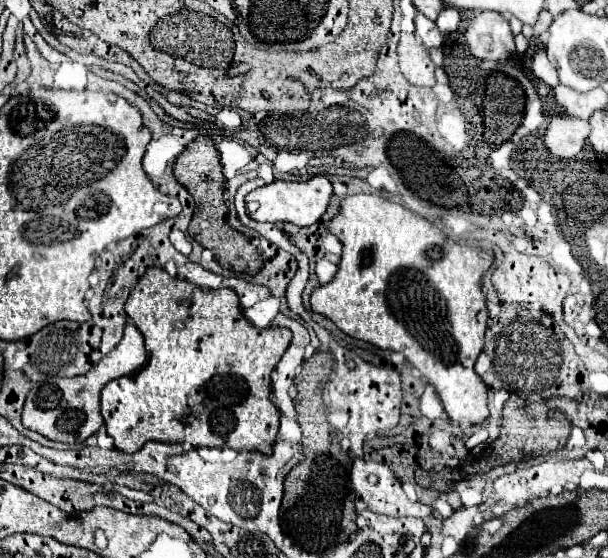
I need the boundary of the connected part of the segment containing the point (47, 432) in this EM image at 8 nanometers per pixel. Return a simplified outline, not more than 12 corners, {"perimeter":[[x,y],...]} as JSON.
{"perimeter":[[141,332],[87,374],[33,386],[23,426],[77,444],[103,426],[101,388],[147,360]]}

